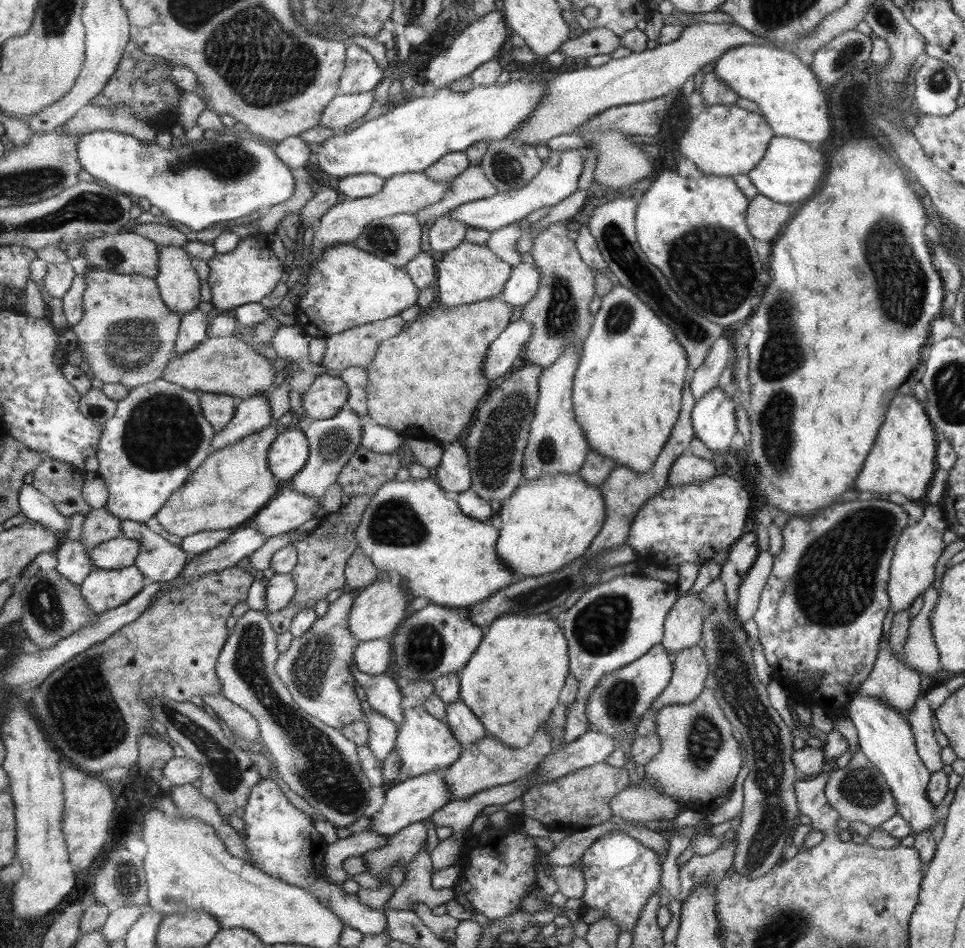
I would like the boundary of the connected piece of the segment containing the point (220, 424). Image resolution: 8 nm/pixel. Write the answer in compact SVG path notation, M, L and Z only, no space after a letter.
M198 392L200 406L208 423L218 432L234 418L238 399L228 394Z

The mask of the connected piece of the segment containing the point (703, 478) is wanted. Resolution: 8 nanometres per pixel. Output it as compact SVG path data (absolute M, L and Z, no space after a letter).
M692 454L680 455L672 463L667 486L697 484L706 482L716 475L716 465L712 460L704 460Z

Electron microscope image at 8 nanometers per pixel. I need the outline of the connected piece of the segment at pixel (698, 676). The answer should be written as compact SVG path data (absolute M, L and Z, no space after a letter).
M702 644L674 654L673 666L670 683L651 705L656 712L665 706L692 703L705 688L709 667Z

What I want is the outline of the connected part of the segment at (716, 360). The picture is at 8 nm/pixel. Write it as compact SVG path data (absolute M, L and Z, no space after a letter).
M721 336L711 346L702 366L693 372L693 377L689 382L691 393L697 401L709 390L718 386L718 380L732 358L734 358L734 344L728 338Z

